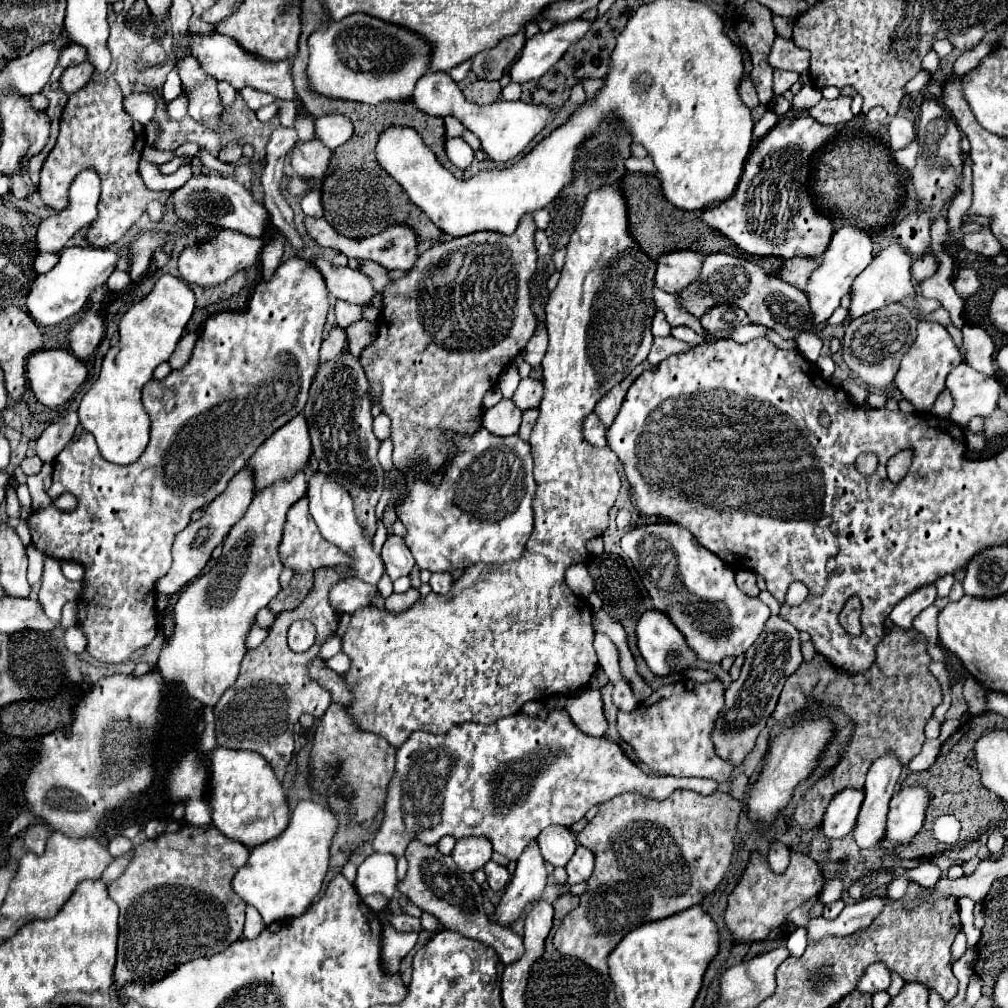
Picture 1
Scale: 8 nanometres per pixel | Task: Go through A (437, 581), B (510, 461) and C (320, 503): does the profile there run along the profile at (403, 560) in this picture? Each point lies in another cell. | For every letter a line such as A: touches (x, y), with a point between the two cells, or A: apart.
A: apart
B: touches (409, 549)
C: touches (383, 562)

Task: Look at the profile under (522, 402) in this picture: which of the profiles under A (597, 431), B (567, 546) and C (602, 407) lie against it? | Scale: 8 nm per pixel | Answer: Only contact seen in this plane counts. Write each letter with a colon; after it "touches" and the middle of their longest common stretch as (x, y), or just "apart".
A: apart
B: touches (542, 394)
C: apart

